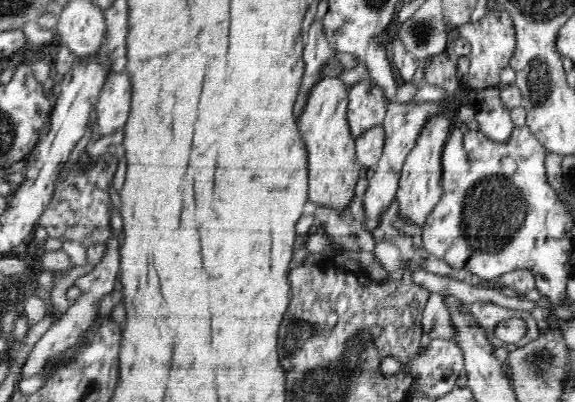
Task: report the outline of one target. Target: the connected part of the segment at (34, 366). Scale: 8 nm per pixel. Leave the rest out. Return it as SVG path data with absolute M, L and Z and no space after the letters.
M109 207L111 212L111 233L112 237L106 243L106 252L101 261L93 267L92 271L76 279L76 286L81 290L80 296L68 307L65 314L53 323L53 325L42 335L42 337L33 345L29 356L27 357L23 367L20 369L20 376L16 383L31 375L37 375L44 371L43 367L49 363L49 359L55 359L68 347L77 344L85 331L89 331L97 319L97 305L99 301L114 291L115 279L120 269L120 255L117 251L118 239L120 231L122 231L123 220L122 216L115 212L114 207Z

